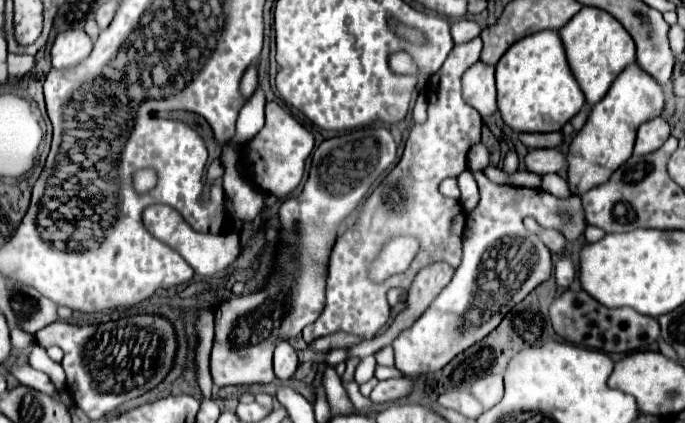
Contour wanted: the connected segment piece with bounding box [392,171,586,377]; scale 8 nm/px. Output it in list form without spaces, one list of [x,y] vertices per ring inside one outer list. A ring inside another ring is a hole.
[[[474,173],[478,187],[480,187],[480,203],[474,211],[468,213],[466,231],[464,231],[464,257],[462,265],[452,275],[452,281],[440,291],[440,295],[430,303],[430,307],[422,313],[416,323],[400,333],[400,337],[392,343],[396,353],[396,369],[406,377],[418,377],[422,373],[434,373],[448,365],[458,353],[466,351],[470,345],[486,337],[492,329],[498,327],[502,317],[520,303],[534,287],[538,287],[542,281],[550,277],[550,251],[540,241],[538,235],[524,229],[526,217],[536,217],[538,225],[544,229],[556,229],[560,233],[574,233],[574,241],[584,233],[586,221],[584,221],[584,209],[578,195],[570,195],[566,199],[560,199],[556,195],[550,195],[542,189],[528,189],[528,187],[510,187],[510,185],[496,185],[492,183],[484,173]],[[562,213],[566,213],[570,219],[564,219]]]

